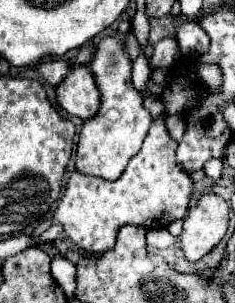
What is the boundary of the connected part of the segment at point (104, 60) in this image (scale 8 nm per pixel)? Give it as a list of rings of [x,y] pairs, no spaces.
[[[118,35],[104,37],[92,55],[90,71],[100,91],[100,109],[94,117],[86,119],[80,129],[76,149],[76,169],[88,175],[104,179],[118,179],[128,161],[140,151],[140,145],[148,133],[152,115],[144,107],[144,97],[132,87],[132,61],[126,43]]]

